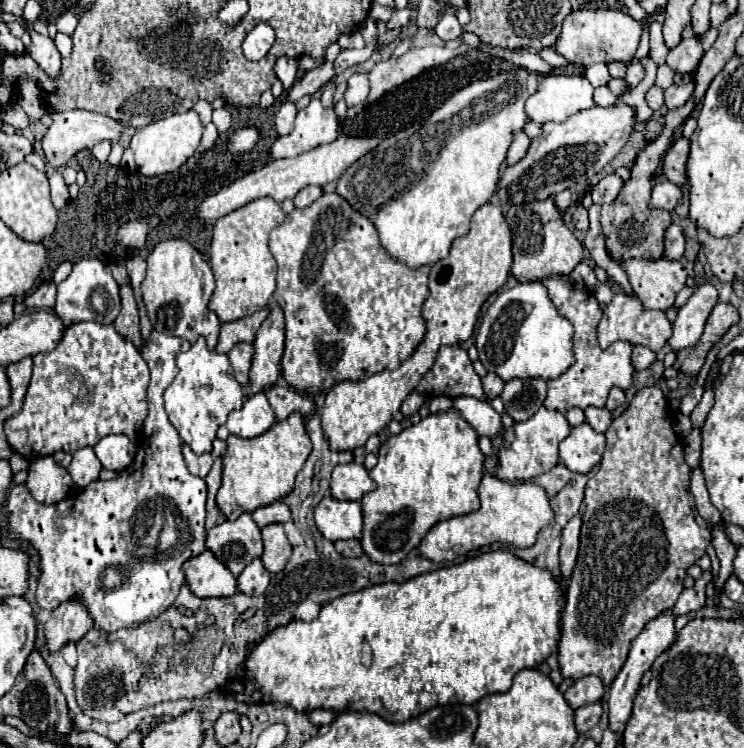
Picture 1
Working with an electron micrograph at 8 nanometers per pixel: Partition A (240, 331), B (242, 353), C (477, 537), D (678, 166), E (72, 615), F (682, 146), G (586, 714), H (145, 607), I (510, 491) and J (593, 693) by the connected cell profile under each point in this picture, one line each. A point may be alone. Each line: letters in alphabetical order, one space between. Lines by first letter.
A
B
C I
D F
E
G
H
J

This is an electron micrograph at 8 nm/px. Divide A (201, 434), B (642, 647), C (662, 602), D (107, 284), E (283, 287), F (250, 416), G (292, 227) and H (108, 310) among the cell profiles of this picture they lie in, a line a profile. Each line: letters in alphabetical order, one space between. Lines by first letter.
A
B
C
D H
E G
F

